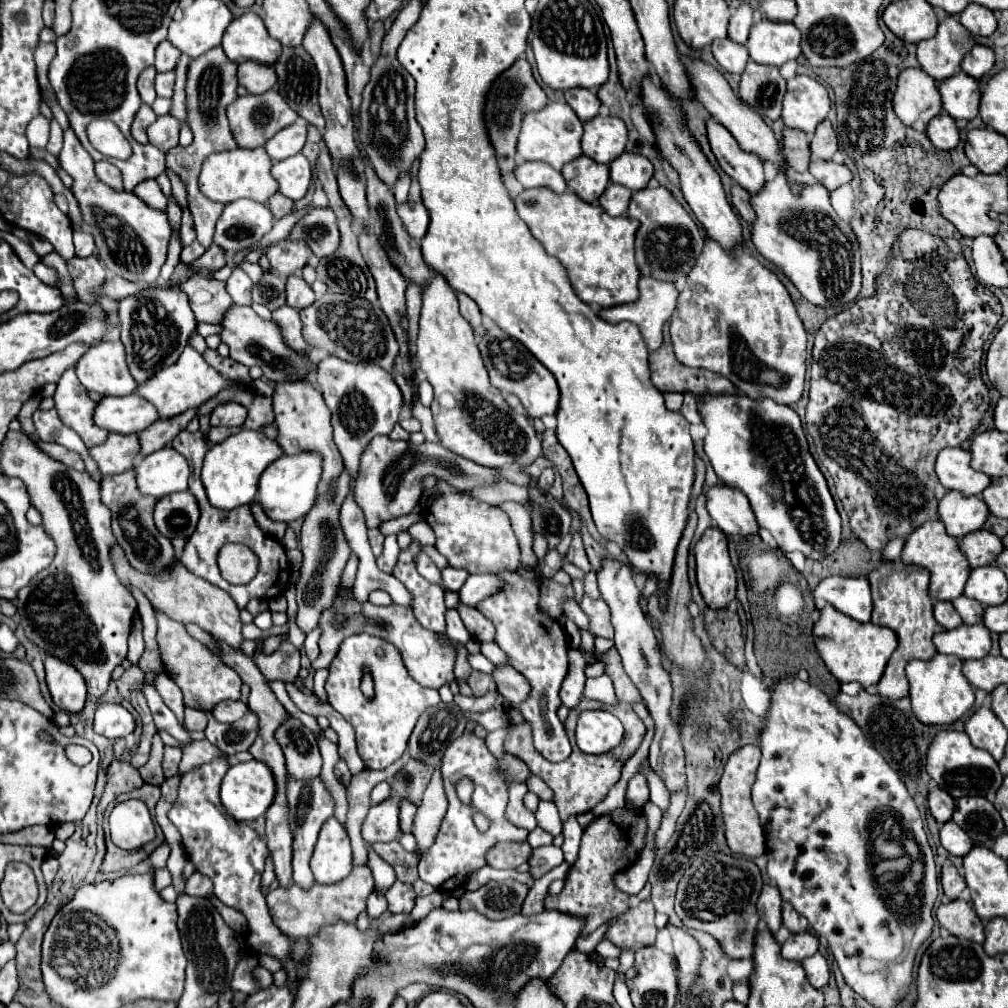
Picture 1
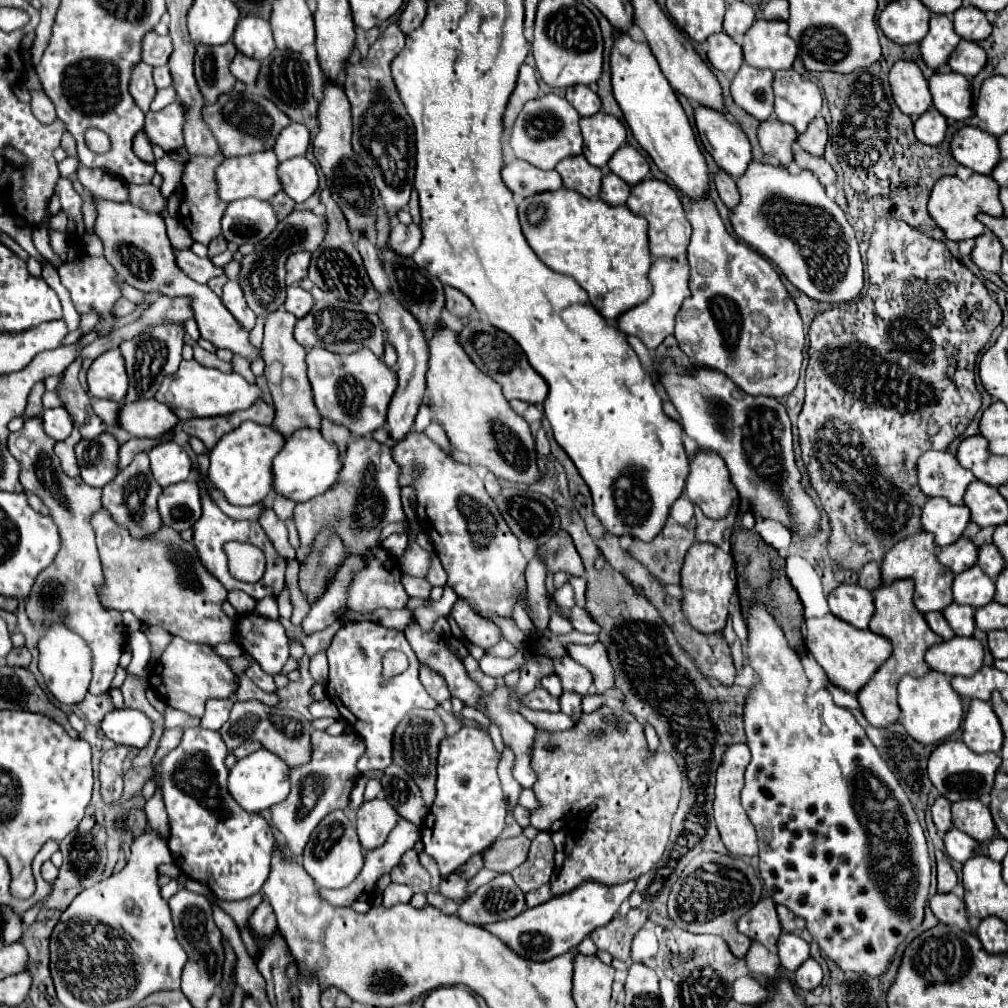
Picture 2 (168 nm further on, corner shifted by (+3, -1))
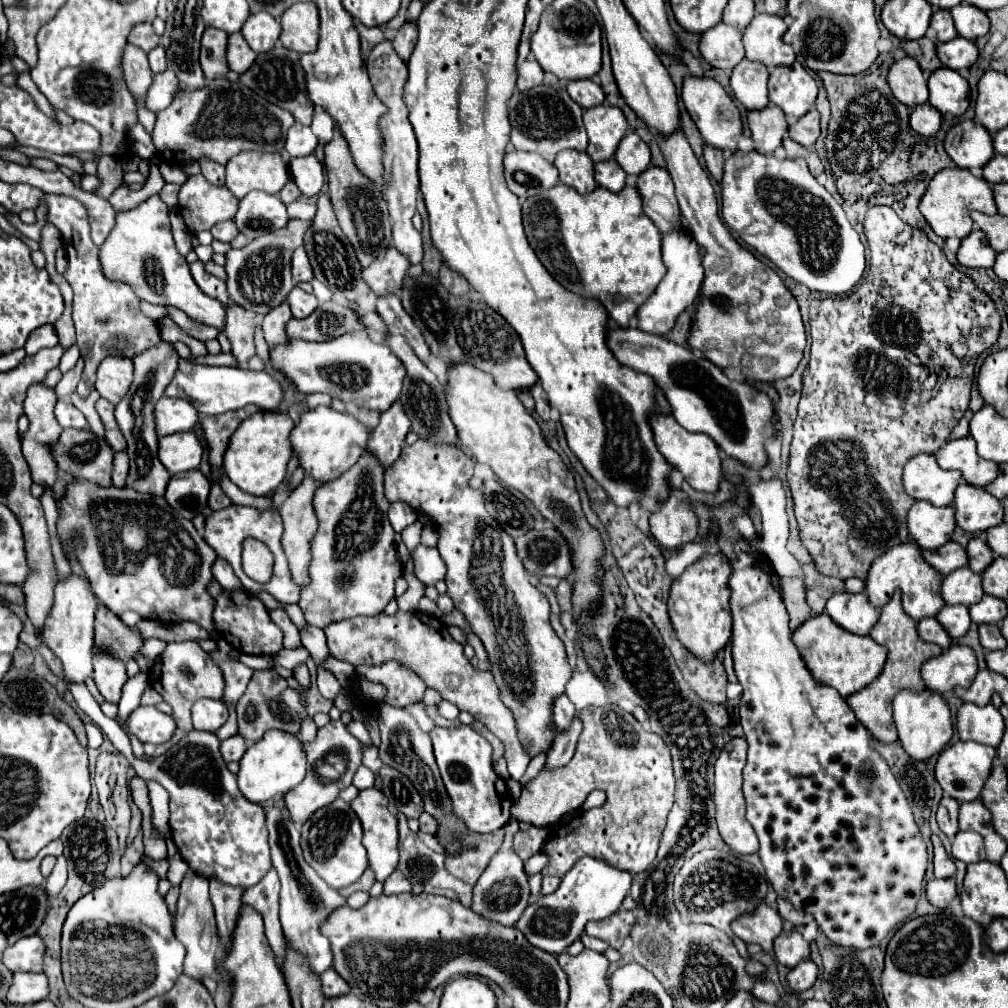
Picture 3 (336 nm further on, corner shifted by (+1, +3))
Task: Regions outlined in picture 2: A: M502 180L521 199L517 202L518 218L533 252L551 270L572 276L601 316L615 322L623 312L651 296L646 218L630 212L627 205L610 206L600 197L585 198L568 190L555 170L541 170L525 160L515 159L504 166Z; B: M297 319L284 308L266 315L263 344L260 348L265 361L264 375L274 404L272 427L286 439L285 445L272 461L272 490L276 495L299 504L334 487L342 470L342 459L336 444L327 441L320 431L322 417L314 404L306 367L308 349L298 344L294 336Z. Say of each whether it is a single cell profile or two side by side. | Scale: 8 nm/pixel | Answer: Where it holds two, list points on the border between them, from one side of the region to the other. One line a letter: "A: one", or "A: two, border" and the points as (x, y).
A: two, border (563, 187), (541, 192), (520, 198)
B: two, border (319, 429), (300, 427), (286, 439)

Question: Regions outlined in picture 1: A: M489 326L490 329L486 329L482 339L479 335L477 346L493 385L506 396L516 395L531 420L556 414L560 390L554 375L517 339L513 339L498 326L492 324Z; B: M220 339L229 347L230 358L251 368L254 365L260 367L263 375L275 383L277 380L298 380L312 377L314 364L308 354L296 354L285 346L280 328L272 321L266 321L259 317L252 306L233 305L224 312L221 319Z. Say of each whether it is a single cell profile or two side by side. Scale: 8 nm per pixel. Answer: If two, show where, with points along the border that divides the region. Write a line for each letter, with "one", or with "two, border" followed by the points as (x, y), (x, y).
A: one
B: one

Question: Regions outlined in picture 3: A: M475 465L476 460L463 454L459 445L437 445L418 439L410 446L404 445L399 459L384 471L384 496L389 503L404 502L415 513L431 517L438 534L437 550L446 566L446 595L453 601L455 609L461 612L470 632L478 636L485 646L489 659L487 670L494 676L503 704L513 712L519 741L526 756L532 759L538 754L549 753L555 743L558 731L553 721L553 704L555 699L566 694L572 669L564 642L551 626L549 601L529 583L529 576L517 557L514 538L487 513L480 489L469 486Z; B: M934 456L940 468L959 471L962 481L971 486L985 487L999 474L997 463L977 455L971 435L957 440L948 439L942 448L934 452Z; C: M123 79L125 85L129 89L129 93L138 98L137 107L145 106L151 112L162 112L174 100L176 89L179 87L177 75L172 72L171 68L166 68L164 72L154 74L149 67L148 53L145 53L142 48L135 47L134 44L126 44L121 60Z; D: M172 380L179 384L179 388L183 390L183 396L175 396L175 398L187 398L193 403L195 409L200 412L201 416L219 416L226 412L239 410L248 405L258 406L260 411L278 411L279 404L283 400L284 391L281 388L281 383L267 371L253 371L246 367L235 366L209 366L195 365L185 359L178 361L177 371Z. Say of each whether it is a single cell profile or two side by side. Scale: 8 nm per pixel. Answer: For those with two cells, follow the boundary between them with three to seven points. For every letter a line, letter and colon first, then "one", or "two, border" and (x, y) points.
A: one
B: one
C: two, border (154, 74), (144, 95), (144, 105)
D: one

